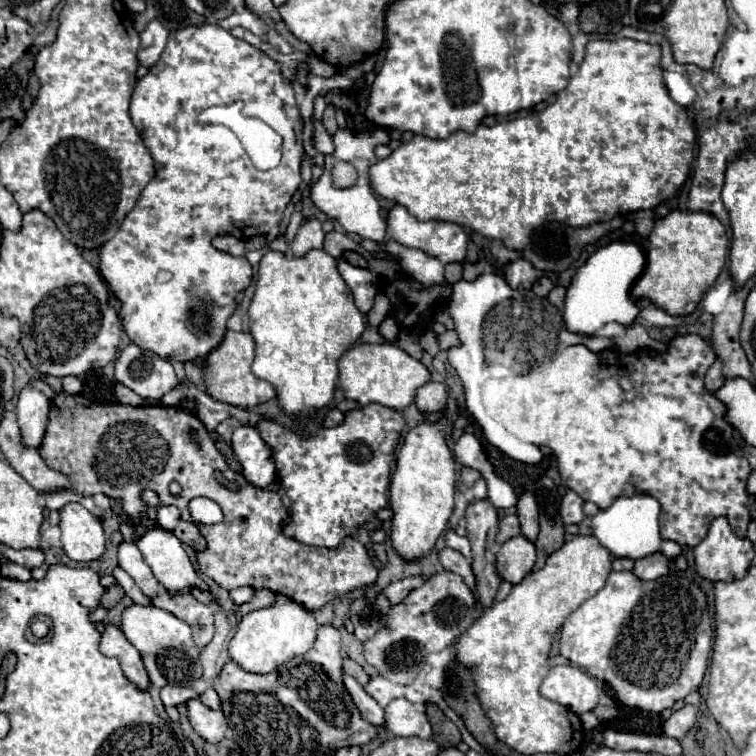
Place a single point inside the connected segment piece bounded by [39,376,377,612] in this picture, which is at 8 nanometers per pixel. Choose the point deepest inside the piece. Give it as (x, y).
(91, 444)

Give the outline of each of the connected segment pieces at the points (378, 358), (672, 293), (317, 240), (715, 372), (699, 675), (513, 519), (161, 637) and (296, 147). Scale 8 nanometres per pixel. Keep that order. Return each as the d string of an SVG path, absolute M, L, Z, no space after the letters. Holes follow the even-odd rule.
M357 344L339 358L339 386L345 398L355 400L361 406L377 402L395 410L403 410L413 402L417 388L427 382L429 370L397 344Z
M673 210L655 220L653 232L649 234L647 266L633 286L633 296L649 298L673 316L691 314L723 270L727 250L729 238L725 226L713 214Z
M311 216L297 232L295 240L293 240L293 256L303 256L307 254L311 248L323 248L323 230L321 230L321 222Z
M717 360L705 374L705 386L707 386L707 392L715 394L721 386L723 386L723 376L721 376L721 362Z
M611 572L607 584L565 620L559 638L559 652L569 662L585 668L591 676L607 682L621 704L659 714L701 688L709 666L711 642L713 618L709 614L707 596L693 580L683 574L641 580L635 578L633 572Z
M513 514L513 516L505 516L499 524L499 534L497 534L497 542L503 544L507 542L509 538L513 536L519 536L521 534L521 526L519 526L519 518Z
M131 604L123 610L121 630L123 630L125 638L139 650L153 686L157 686L157 688L163 688L167 684L189 686L193 680L197 680L201 676L201 664L199 664L201 652L193 644L191 628L185 622L181 622L179 618L175 618L171 612L165 612L155 606Z
M217 24L187 26L187 28L181 28L181 30L177 30L177 32L173 32L169 36L169 42L167 42L165 52L161 54L159 62L147 72L147 76L143 76L141 80L137 80L135 90L133 90L133 96L131 96L129 116L131 116L135 128L139 130L139 134L143 136L143 142L149 148L149 152L151 152L151 156L155 160L155 178L143 188L143 192L141 192L135 208L127 214L127 218L119 226L117 234L101 246L99 272L102 278L107 280L107 284L115 292L115 296L121 300L121 312L119 314L121 314L121 320L123 320L123 328L125 328L125 332L131 338L133 344L137 344L141 350L151 350L157 356L167 358L171 362L181 360L181 362L191 362L195 366L203 366L205 360L207 360L207 356L223 342L223 336L227 332L227 318L235 310L235 296L237 296L237 292L245 290L251 284L251 278L253 278L252 266L245 257L228 257L228 262L225 262L225 257L215 257L211 240L215 236L219 236L219 234L231 234L235 238L251 238L251 236L263 234L269 240L277 238L279 236L279 224L281 224L283 210L291 202L295 190L301 184L299 164L301 164L301 156L303 156L303 120L301 120L301 114L299 114L299 108L297 108L297 102L295 102L293 84L283 76L279 62L275 62L273 58L269 58L263 50L247 44L245 40L231 40L231 34L227 30L223 30L221 26L217 26ZM215 124L223 124L223 126L231 128L237 136L231 130L217 130Z

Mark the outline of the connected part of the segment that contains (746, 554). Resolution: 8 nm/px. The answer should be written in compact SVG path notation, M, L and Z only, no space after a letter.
M715 518L715 522L711 522L711 528L707 532L707 538L695 546L695 564L697 564L697 572L711 582L733 582L745 576L745 572L749 570L751 562L755 558L755 550L753 550L753 542L749 538L739 538L733 534L729 522L725 518Z

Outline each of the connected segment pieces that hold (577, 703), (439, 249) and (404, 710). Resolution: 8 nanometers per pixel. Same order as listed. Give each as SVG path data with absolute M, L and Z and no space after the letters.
M553 666L541 684L543 698L567 706L575 714L589 712L597 706L599 694L593 678L577 666Z
M393 206L387 216L387 234L395 242L407 246L407 248L417 248L423 250L429 256L435 256L441 264L451 264L451 262L463 262L467 256L467 234L463 226L455 222L421 222L417 220L405 206Z
M397 698L385 708L385 726L391 736L419 736L419 738L431 738L433 728L427 720L427 714L423 712L428 704L411 702L407 698Z

